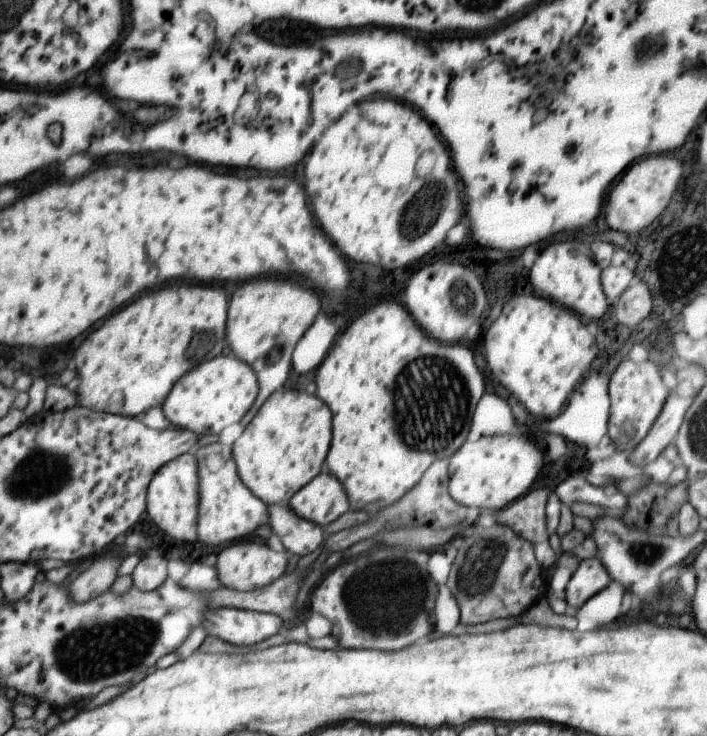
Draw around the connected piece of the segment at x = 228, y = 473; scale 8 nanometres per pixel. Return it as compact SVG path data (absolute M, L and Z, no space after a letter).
M215 442L196 450L197 460L201 460L201 524L197 524L197 532L201 532L201 536L196 540L207 546L247 538L269 518L268 505L240 480L229 447Z

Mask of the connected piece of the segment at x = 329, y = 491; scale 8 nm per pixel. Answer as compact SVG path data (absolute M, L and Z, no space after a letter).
M321 472L300 488L287 505L293 510L293 514L324 528L333 520L339 519L349 508L345 491L336 477Z

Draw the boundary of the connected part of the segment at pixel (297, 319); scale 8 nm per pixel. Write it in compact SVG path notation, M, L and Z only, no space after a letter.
M259 278L259 280L249 280L241 286L243 288L239 298L235 298L233 304L229 304L227 336L228 352L239 357L256 372L257 396L253 400L253 412L249 412L245 420L238 422L244 429L267 397L272 392L279 391L283 382L287 380L291 370L289 358L293 346L317 316L319 302L313 292L293 284L291 280Z

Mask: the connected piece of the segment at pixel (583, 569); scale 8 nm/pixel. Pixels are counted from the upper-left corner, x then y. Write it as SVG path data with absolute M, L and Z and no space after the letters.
M597 556L582 559L565 587L565 602L573 608L579 608L587 598L603 591L611 582L608 568Z

